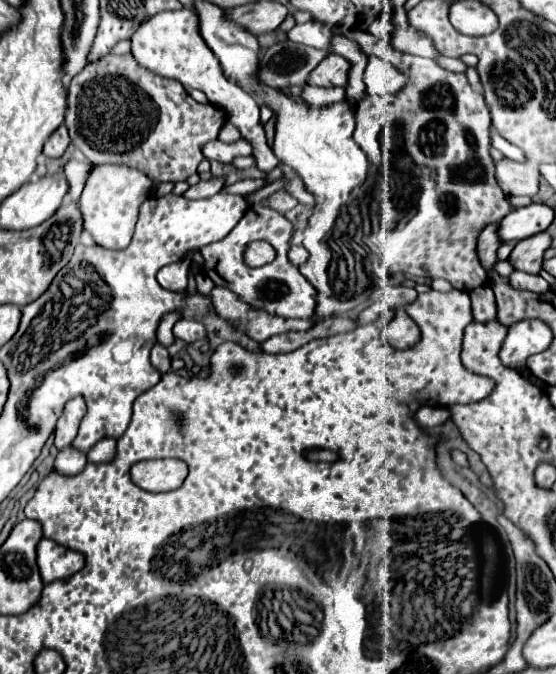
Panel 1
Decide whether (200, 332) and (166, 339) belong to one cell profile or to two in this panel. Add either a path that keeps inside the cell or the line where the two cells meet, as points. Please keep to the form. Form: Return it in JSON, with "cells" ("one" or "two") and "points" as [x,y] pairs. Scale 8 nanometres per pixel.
{"cells":"two","points":[[175,338],[174,334],[172,333],[172,329],[174,328],[174,325],[181,318],[183,318]]}

